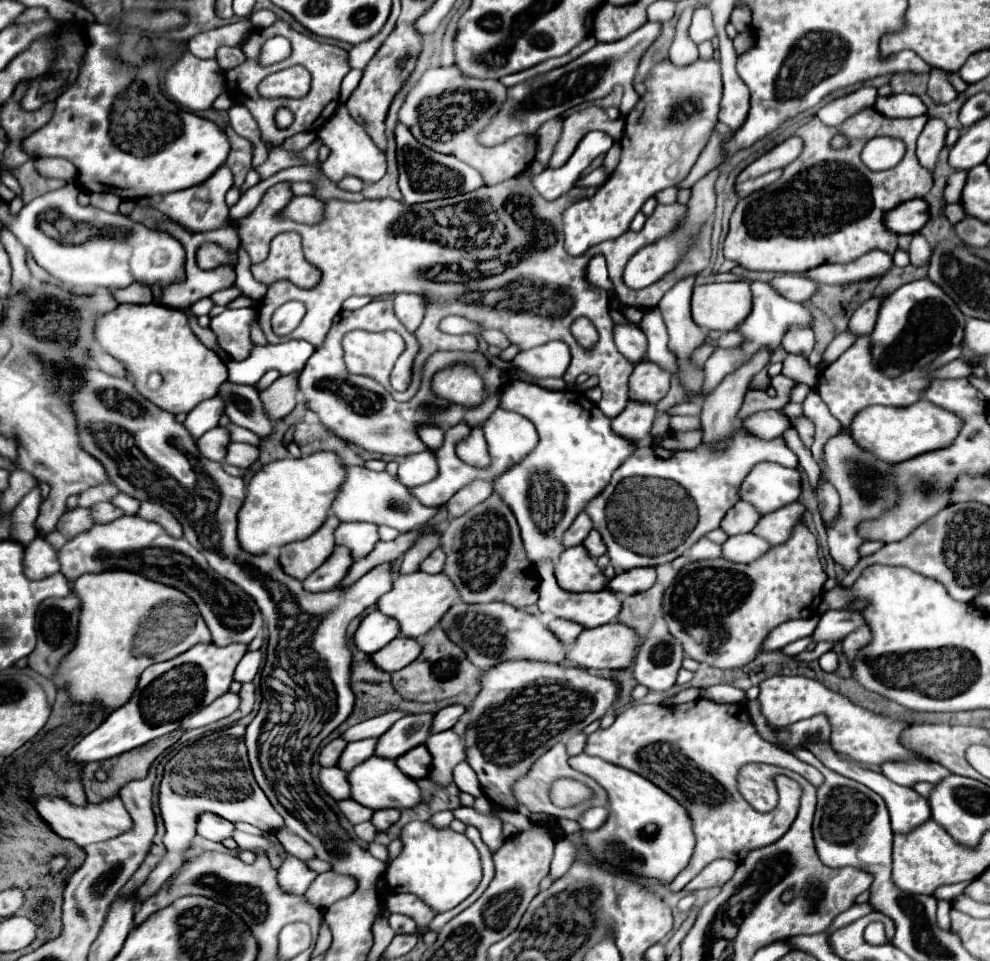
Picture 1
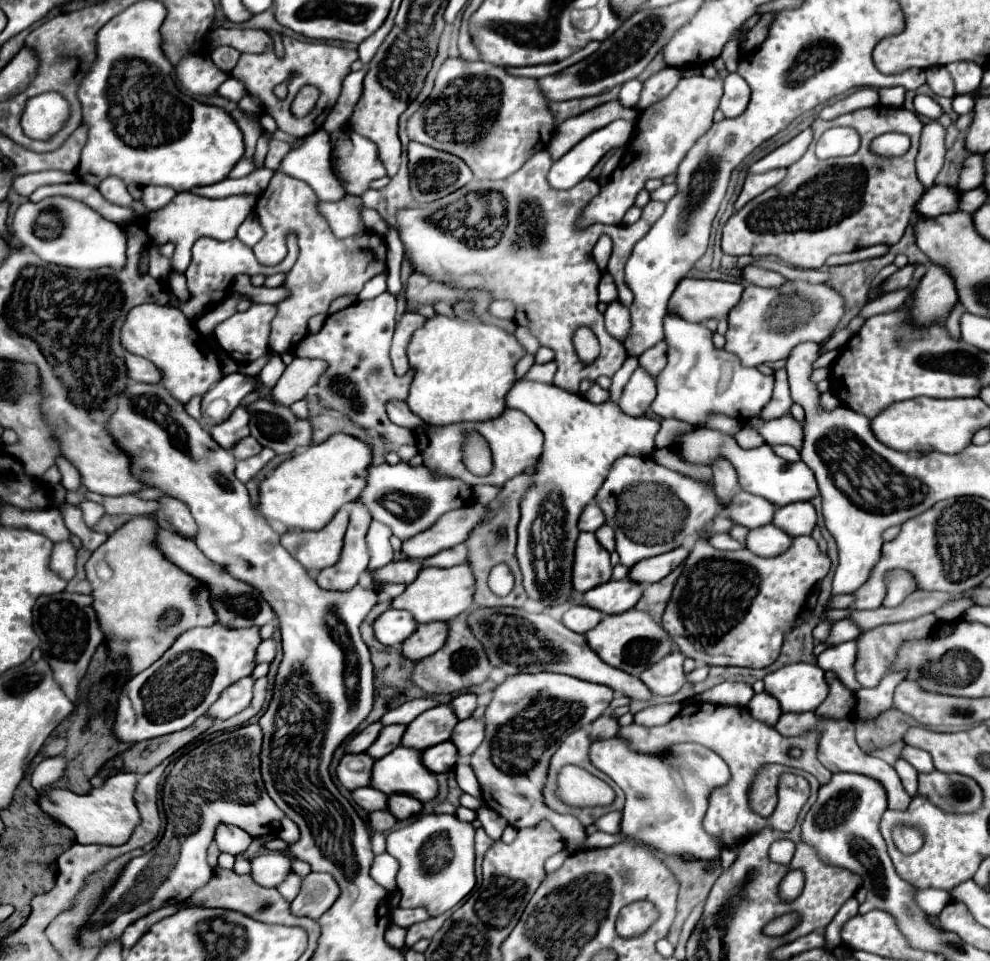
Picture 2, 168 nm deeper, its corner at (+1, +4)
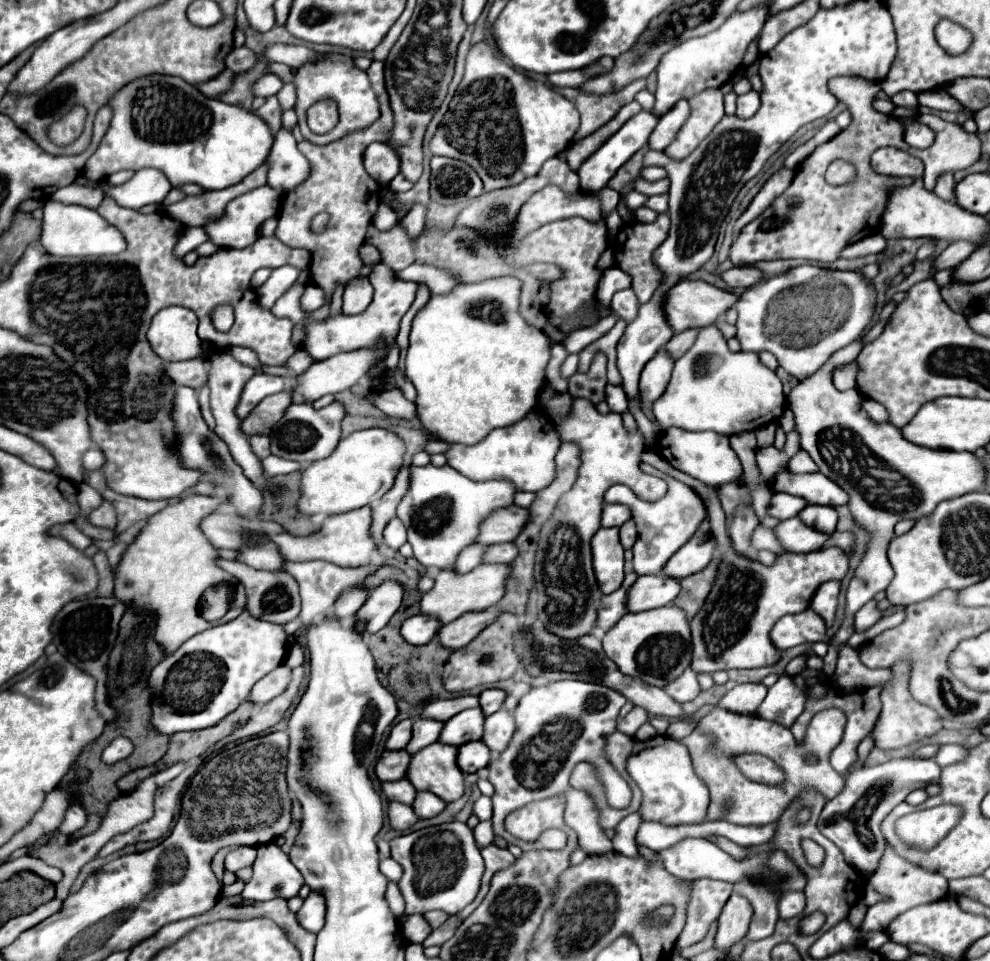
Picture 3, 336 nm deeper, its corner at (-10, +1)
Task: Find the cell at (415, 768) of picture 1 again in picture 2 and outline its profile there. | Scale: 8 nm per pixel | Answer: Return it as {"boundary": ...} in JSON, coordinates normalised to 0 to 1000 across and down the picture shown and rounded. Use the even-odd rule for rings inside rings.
{"boundary":[[[456,771],[441,773],[441,775],[425,781],[425,792],[435,804],[447,804],[447,802],[458,800],[458,796],[462,792],[462,781]]]}

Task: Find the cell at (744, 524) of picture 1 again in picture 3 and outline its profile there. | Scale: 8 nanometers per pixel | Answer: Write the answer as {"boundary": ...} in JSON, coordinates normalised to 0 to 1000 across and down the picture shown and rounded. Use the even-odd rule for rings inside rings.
{"boundary":[[[784,512],[780,516],[780,524],[778,524],[776,533],[782,539],[796,541],[796,539],[806,537],[814,527],[816,527],[816,522],[808,516],[800,516],[800,514],[794,514],[794,512]]]}

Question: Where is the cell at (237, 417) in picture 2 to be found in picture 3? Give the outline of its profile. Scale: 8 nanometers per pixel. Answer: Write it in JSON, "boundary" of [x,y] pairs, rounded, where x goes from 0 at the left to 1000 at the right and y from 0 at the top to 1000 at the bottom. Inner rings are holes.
{"boundary":[[[283,408],[277,412],[267,414],[255,429],[253,433],[244,439],[246,452],[273,452],[275,443],[285,437],[287,429],[295,420],[295,408]]]}

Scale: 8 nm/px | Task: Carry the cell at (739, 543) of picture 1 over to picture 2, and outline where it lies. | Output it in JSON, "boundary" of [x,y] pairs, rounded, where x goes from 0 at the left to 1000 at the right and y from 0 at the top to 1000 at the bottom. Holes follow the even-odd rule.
{"boundary":[[[771,546],[769,550],[761,550],[755,557],[753,571],[767,580],[783,580],[791,575],[799,567],[799,559],[785,550],[783,546]]]}

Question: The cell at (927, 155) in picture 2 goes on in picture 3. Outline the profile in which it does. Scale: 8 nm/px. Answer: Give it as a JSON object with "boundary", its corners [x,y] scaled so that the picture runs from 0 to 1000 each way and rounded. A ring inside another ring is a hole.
{"boundary":[[[958,179],[958,181],[949,183],[949,187],[947,187],[947,191],[945,191],[943,200],[945,200],[949,206],[954,206],[954,208],[964,210],[964,208],[966,208],[966,204],[964,204],[964,194],[966,194],[964,183]]]}

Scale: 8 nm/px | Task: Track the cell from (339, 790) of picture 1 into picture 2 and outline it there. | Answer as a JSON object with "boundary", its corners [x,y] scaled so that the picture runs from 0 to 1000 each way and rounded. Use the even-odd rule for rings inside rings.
{"boundary":[[[369,784],[363,786],[348,786],[340,800],[338,800],[338,809],[342,811],[342,815],[357,823],[363,819],[371,819],[373,817],[373,809],[375,809],[375,798],[377,798],[377,790]]]}

